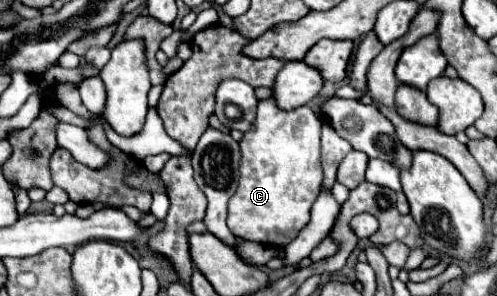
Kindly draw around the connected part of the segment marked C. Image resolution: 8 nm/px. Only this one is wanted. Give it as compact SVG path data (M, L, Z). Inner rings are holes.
M273 97L259 101L257 129L241 139L238 187L229 203L227 225L235 237L261 245L285 247L309 223L311 205L321 191L319 161L321 119L307 107L281 111Z

